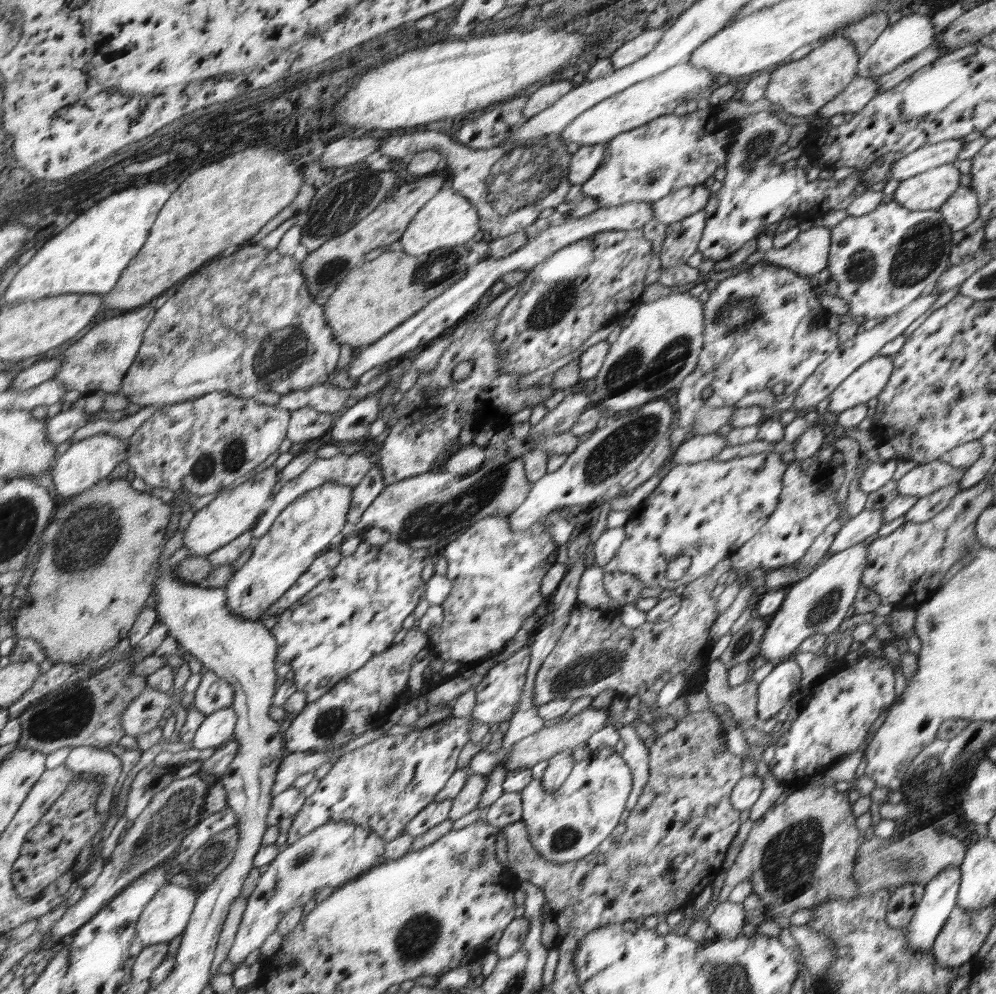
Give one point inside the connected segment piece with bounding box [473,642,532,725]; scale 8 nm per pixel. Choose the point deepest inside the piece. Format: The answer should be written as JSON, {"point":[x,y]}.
{"point":[498,694]}

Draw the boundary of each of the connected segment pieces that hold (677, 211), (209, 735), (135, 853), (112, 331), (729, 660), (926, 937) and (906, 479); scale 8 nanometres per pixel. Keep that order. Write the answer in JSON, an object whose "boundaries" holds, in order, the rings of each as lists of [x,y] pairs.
{"boundaries":[[[[704,184],[680,188],[666,198],[652,203],[654,219],[657,219],[661,225],[672,225],[688,215],[700,212],[708,204],[712,191],[713,188]]],[[[224,708],[208,715],[204,725],[199,729],[192,747],[199,750],[226,746],[235,734],[239,724],[239,715],[233,708]]],[[[198,772],[188,778],[175,781],[167,790],[158,794],[152,804],[136,819],[133,828],[127,831],[123,842],[117,846],[111,860],[106,863],[97,882],[54,926],[49,939],[58,942],[68,934],[76,933],[88,924],[101,910],[122,894],[131,883],[152,870],[166,857],[181,847],[183,840],[192,829],[201,823],[200,814],[204,810],[206,798],[215,784],[222,783],[218,776],[205,776]]],[[[154,304],[126,314],[112,318],[108,322],[99,322],[87,335],[82,337],[62,354],[62,368],[54,376],[54,380],[62,380],[69,391],[80,391],[85,394],[104,391],[105,393],[122,393],[132,365],[139,358],[141,348],[147,336],[147,330],[155,321],[159,312]]],[[[775,615],[765,617],[753,616],[747,624],[738,632],[732,634],[732,639],[728,647],[719,657],[723,664],[723,669],[730,669],[736,664],[752,661],[760,654],[760,643],[767,632],[768,625]]],[[[958,865],[950,866],[924,886],[922,900],[920,900],[915,909],[912,920],[905,927],[908,936],[910,936],[910,947],[912,951],[924,953],[924,951],[932,950],[935,946],[936,937],[938,937],[940,931],[946,926],[951,912],[955,910],[955,906],[958,904],[959,888],[962,886],[962,878],[962,869]]],[[[933,460],[928,464],[917,465],[897,481],[899,495],[922,498],[952,483],[960,482],[968,468],[956,468],[953,464]]]]}

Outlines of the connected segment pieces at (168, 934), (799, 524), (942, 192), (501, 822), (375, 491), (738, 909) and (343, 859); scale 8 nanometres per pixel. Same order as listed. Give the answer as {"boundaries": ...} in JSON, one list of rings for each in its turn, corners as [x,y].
{"boundaries":[[[[170,883],[146,906],[138,921],[144,948],[176,940],[189,927],[200,893],[188,886]]],[[[795,460],[785,470],[778,507],[760,528],[760,534],[744,543],[735,555],[729,556],[736,570],[744,568],[750,572],[762,568],[770,571],[795,565],[818,538],[818,534],[822,534],[832,520],[840,518],[841,510],[840,504],[836,503],[836,493],[825,483],[819,481],[812,484],[810,478],[804,478],[804,472],[798,468],[798,464],[800,461]]],[[[953,163],[930,168],[902,180],[888,199],[912,210],[938,210],[959,190],[960,176],[962,173]]],[[[506,792],[498,797],[486,810],[484,819],[488,824],[504,828],[522,820],[522,799],[520,792]]],[[[373,466],[367,472],[366,478],[355,486],[354,498],[351,500],[351,508],[347,514],[347,527],[356,524],[362,518],[362,513],[384,488],[382,471],[379,466]]],[[[728,900],[718,904],[710,915],[708,923],[717,932],[717,938],[729,940],[742,934],[746,915],[742,903]]],[[[332,821],[316,828],[301,840],[290,844],[278,857],[263,868],[258,885],[248,897],[248,908],[240,927],[236,944],[230,950],[227,970],[236,973],[245,964],[248,954],[258,950],[279,927],[279,924],[296,907],[304,904],[318,894],[320,888],[342,887],[356,876],[363,875],[383,861],[387,844],[372,828],[350,823]]]]}

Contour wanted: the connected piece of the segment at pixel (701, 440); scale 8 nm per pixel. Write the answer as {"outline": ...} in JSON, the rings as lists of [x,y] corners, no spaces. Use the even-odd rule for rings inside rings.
{"outline":[[[717,433],[688,436],[677,448],[670,461],[679,464],[694,464],[712,459],[728,446],[726,437]]]}

